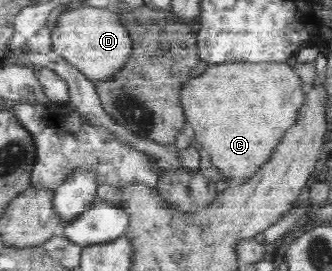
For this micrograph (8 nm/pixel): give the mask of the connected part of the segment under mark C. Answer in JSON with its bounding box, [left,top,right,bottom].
[180,62,307,183]

